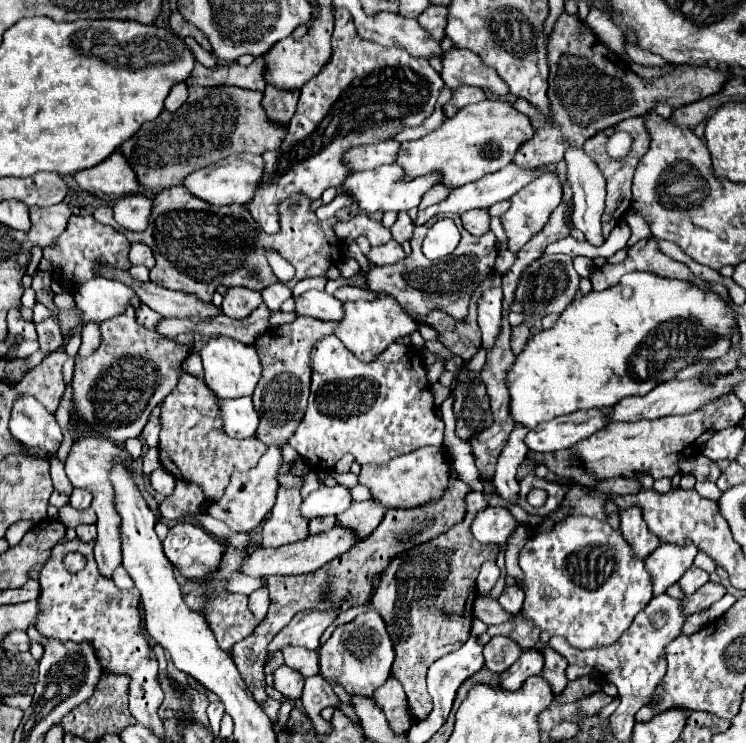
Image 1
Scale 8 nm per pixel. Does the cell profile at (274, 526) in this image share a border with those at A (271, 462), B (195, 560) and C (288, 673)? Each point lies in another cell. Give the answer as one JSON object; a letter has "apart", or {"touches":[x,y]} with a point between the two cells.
{"A":{"touches":[272,506]},"B":"apart","C":"apart"}

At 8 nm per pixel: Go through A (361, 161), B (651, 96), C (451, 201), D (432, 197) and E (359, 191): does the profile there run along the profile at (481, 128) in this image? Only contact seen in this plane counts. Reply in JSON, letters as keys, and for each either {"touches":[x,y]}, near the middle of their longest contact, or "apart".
{"A":{"touches":[397,152]},"B":{"touches":[530,125]},"C":{"touches":[482,176]},"D":{"touches":[445,185]},"E":{"touches":[416,177]}}

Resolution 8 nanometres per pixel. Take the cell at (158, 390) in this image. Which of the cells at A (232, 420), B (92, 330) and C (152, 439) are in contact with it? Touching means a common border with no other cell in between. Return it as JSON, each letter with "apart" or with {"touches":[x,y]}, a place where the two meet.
{"A":"apart","B":{"touches":[96,348]},"C":{"touches":[146,424]}}

